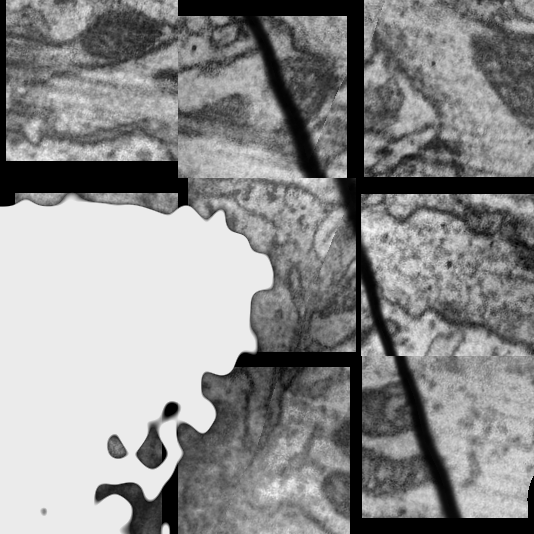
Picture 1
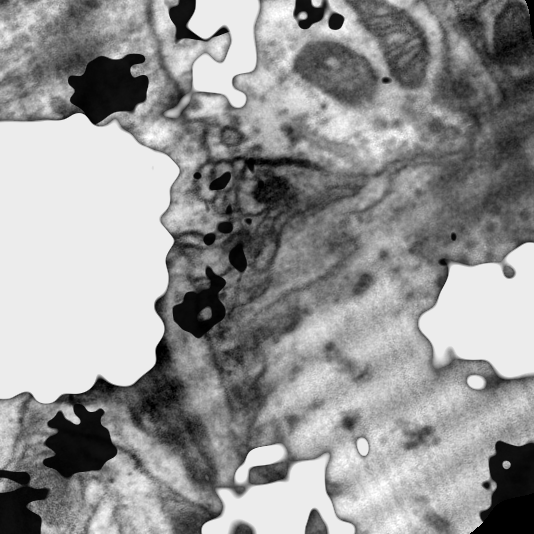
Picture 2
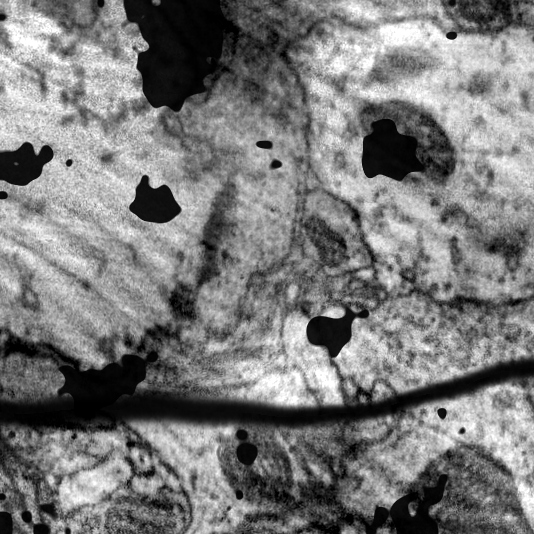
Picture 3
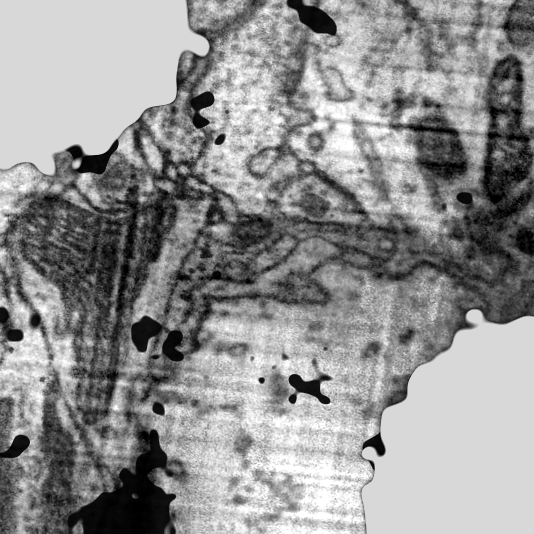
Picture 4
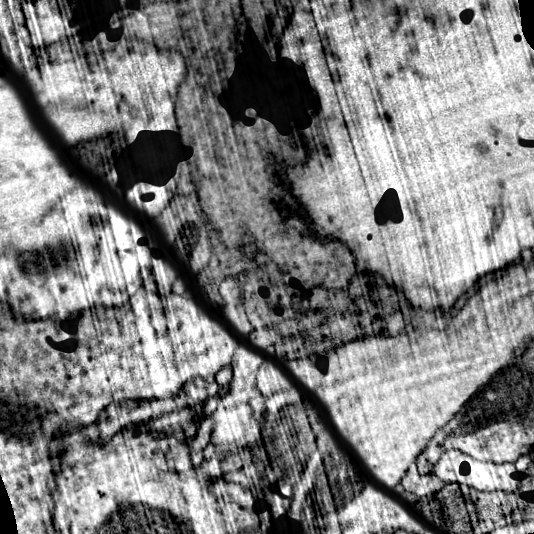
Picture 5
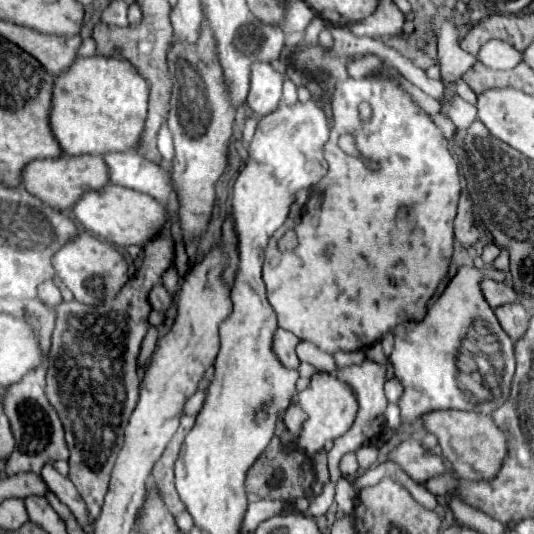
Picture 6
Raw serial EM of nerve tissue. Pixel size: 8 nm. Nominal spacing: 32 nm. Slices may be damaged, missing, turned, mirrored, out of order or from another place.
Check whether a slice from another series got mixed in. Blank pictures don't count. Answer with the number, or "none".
6

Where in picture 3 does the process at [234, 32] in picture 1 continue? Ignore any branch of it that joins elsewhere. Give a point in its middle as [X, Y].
[141, 460]

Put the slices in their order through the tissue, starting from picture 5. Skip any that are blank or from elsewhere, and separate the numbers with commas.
5, 3, 1, 2, 4

